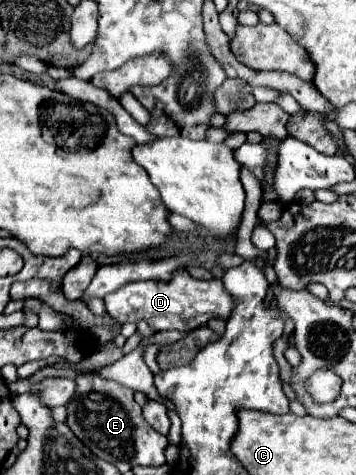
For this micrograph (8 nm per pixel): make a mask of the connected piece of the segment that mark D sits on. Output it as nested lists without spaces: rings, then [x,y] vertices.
[[[175,269],[169,281],[133,281],[119,287],[119,291],[105,295],[105,309],[119,323],[137,323],[145,319],[153,331],[189,331],[193,327],[207,325],[209,319],[227,321],[235,309],[235,299],[227,293],[221,279],[199,281],[193,279],[185,269]]]

